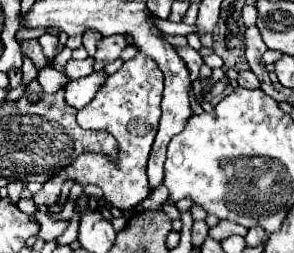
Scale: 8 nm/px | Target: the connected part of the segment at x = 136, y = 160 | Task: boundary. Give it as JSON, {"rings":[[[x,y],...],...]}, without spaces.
{"rings":[[[135,55],[131,61],[125,61],[117,73],[107,75],[93,101],[83,109],[79,109],[76,121],[83,129],[105,130],[113,134],[119,145],[119,159],[105,161],[105,157],[101,157],[99,153],[81,153],[71,165],[55,173],[43,185],[43,189],[33,195],[33,201],[37,205],[53,205],[67,179],[75,179],[81,185],[93,183],[101,187],[105,201],[121,211],[135,209],[143,199],[147,199],[151,187],[147,183],[145,167],[159,127],[161,93],[163,93],[163,71],[147,55]]]}

